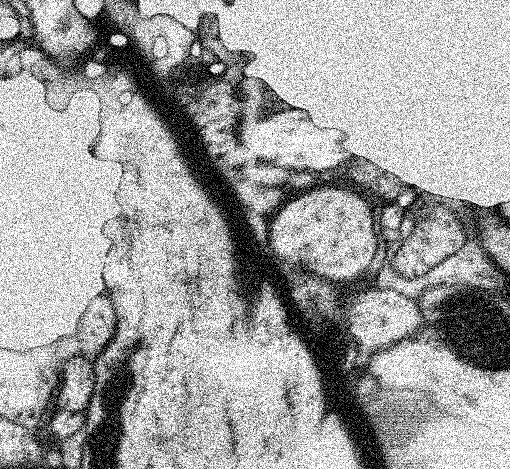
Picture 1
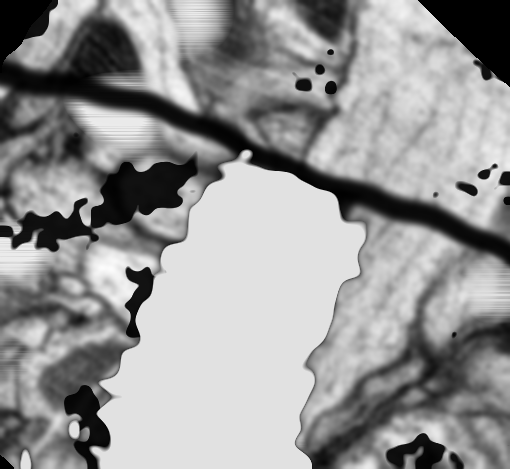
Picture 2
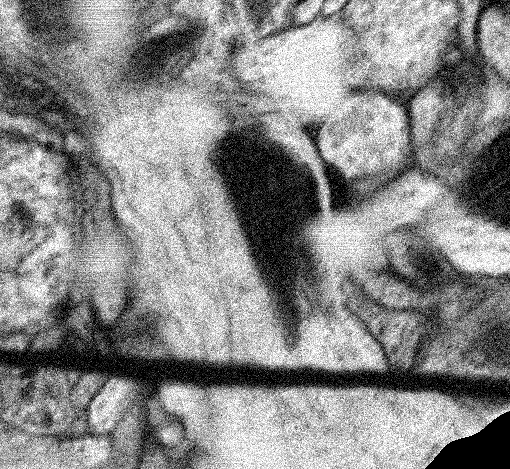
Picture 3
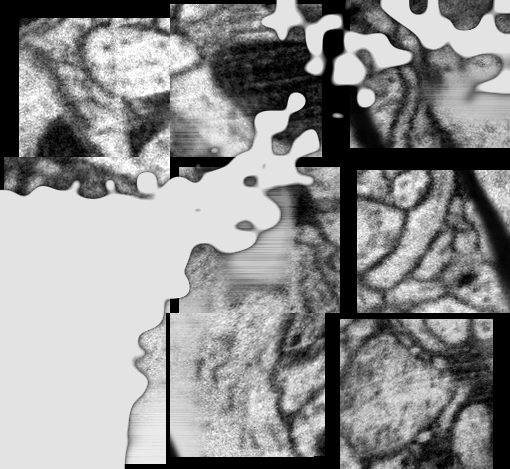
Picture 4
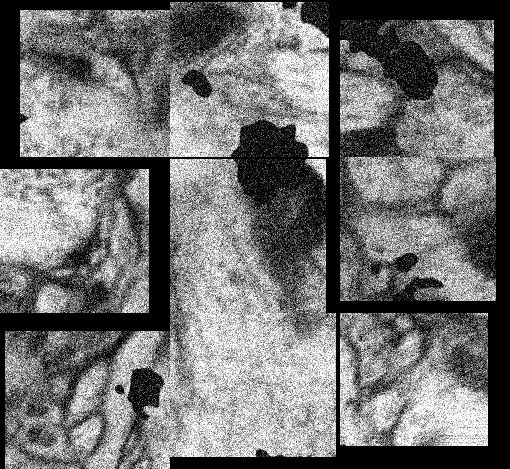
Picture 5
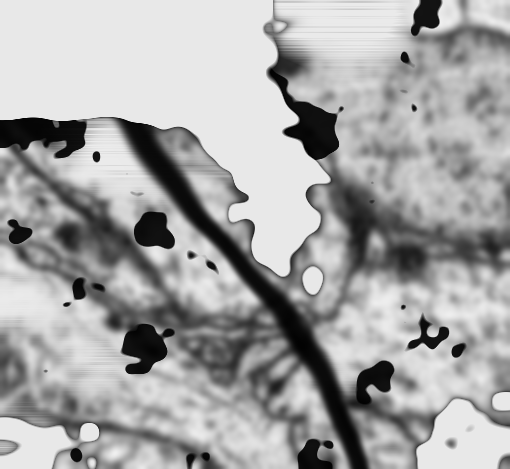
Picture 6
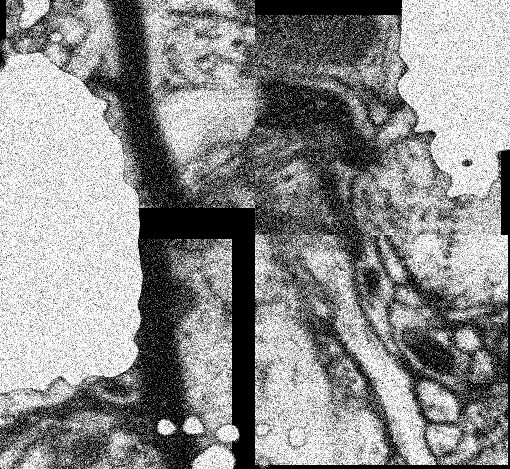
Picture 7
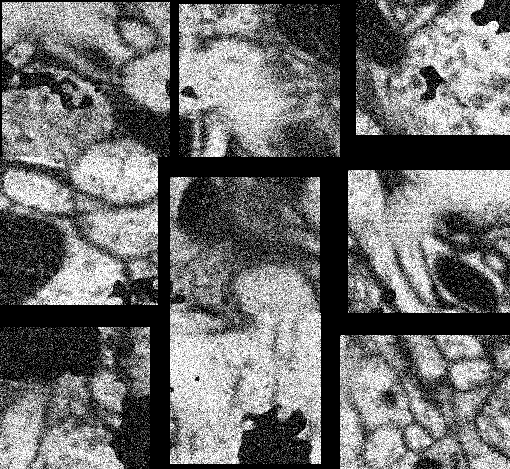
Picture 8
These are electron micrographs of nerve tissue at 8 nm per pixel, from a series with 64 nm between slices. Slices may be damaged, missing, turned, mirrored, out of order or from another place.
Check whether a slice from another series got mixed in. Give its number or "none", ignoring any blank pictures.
6

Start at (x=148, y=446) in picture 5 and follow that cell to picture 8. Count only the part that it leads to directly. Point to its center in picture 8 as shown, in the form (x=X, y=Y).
(x=386, y=445)

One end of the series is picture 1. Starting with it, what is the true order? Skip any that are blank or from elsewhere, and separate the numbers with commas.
1, 2, 3, 4, 5, 7, 8

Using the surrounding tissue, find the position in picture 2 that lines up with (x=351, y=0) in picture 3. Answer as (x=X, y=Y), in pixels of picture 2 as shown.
(x=63, y=271)

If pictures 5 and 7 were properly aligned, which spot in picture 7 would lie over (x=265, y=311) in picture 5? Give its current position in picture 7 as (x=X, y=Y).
(x=192, y=357)

